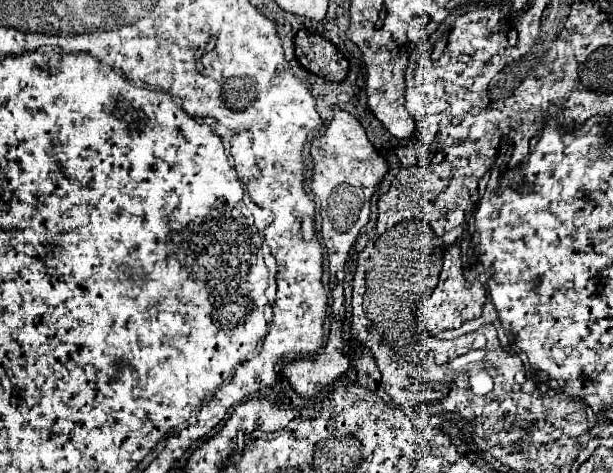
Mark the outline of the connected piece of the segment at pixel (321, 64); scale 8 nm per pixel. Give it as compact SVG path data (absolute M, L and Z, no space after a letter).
M307 28L297 32L295 56L303 68L331 82L341 82L347 76L347 60L335 48L335 44Z

